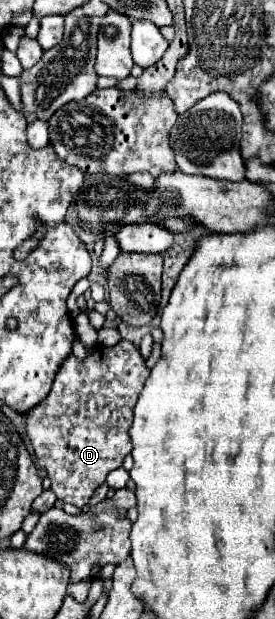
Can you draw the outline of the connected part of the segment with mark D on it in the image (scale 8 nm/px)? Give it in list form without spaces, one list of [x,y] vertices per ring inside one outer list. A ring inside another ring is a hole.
[[[120,340],[112,348],[98,346],[92,354],[86,356],[86,360],[76,360],[74,356],[68,356],[64,360],[56,374],[50,394],[28,412],[26,422],[26,432],[34,446],[38,464],[50,476],[52,492],[58,496],[58,500],[70,502],[78,508],[86,506],[94,490],[106,482],[108,472],[122,466],[126,454],[130,454],[132,450],[128,436],[132,408],[136,404],[138,394],[142,392],[142,384],[148,374],[150,370],[146,368],[140,350],[128,340]]]

